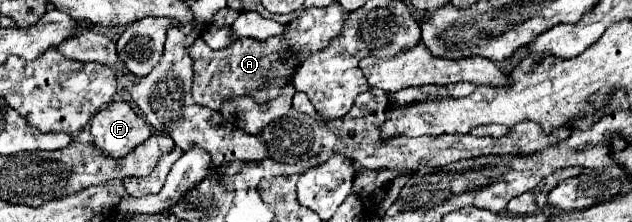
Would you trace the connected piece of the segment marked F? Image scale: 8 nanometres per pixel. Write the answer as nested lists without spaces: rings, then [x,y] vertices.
[[[114,101],[106,109],[98,111],[94,115],[94,119],[90,121],[90,133],[94,137],[94,145],[102,151],[102,155],[112,157],[112,159],[120,159],[120,157],[128,155],[132,149],[142,145],[142,141],[146,141],[152,135],[144,117],[134,113],[132,107],[124,101]]]

